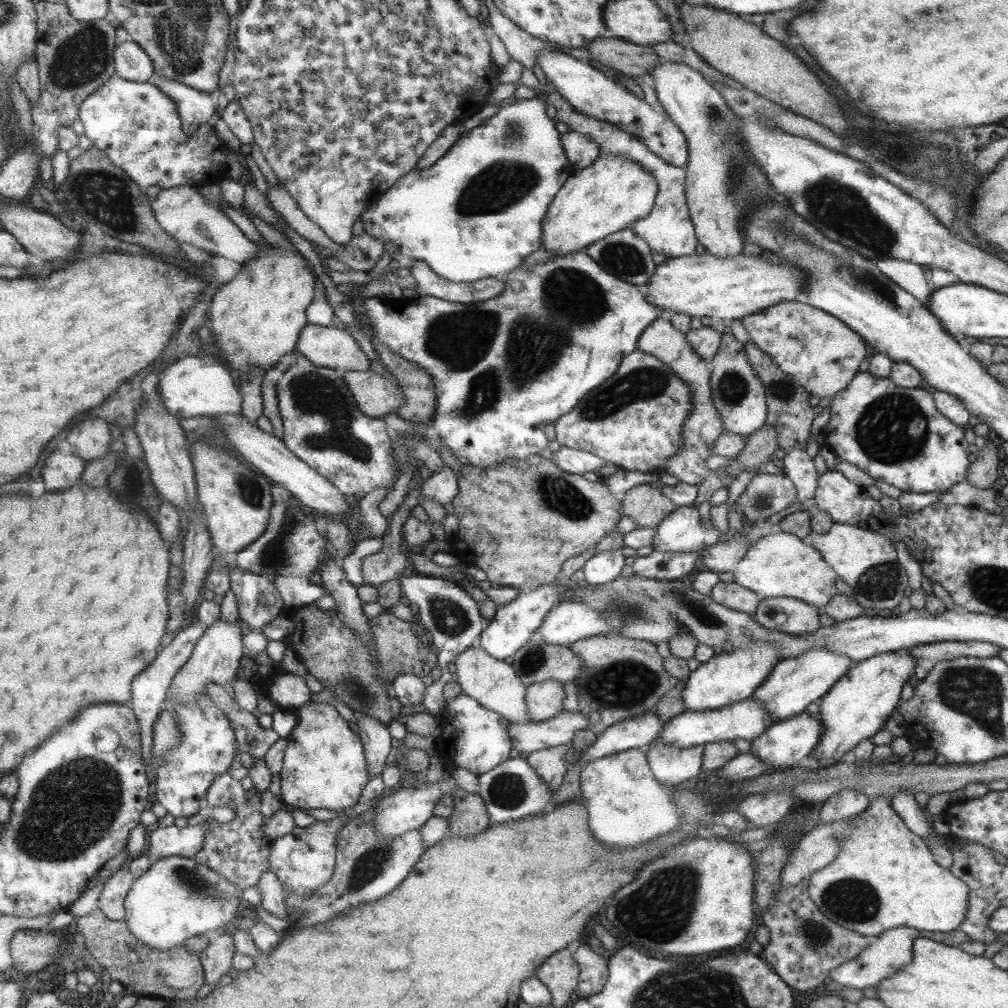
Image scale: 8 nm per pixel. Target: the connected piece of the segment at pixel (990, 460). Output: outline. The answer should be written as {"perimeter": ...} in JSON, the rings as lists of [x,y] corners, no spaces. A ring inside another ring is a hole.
{"perimeter":[[[986,440],[985,448],[977,451],[975,461],[967,470],[967,483],[977,490],[997,488],[997,448]]]}

